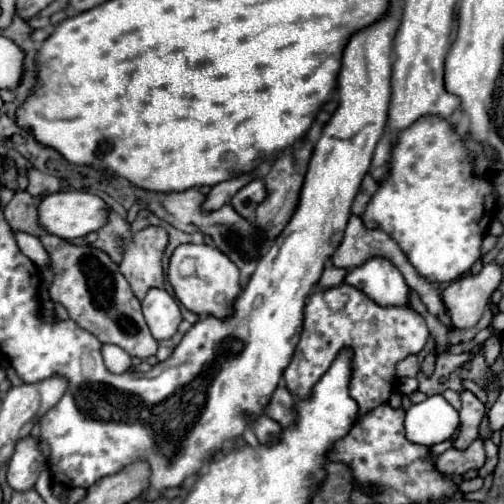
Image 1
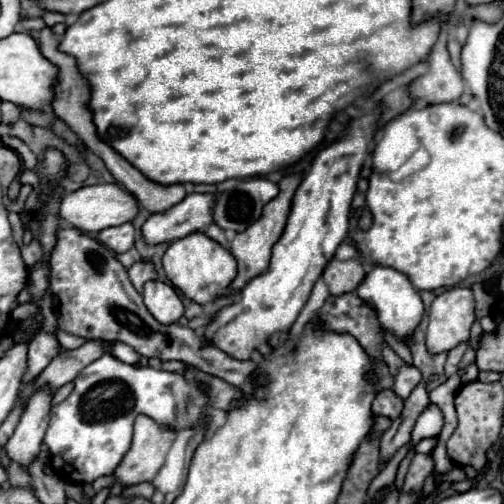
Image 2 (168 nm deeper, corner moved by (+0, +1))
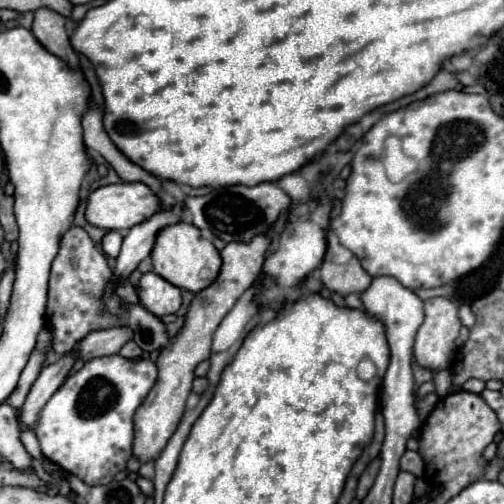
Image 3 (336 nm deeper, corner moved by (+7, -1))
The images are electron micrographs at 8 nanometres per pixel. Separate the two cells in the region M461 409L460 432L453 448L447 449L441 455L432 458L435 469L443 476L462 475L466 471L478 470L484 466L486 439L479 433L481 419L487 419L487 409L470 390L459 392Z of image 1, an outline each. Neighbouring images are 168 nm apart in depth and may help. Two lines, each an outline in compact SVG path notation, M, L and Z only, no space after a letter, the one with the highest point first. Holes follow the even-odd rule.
M470 390L459 392L459 396L461 398L461 409L458 410L460 432L457 440L453 442L453 448L464 450L475 439L482 437L482 433L479 433L479 423L481 419L483 421L487 419L487 409Z
M482 436L471 442L467 449L450 448L445 450L441 455L432 458L435 469L443 476L462 475L470 469L481 469L486 461L485 441L486 439Z

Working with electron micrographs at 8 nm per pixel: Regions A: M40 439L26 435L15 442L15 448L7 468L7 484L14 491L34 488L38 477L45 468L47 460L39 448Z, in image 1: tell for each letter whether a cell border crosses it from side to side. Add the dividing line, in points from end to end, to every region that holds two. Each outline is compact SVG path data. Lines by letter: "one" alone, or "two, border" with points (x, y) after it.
A: one

